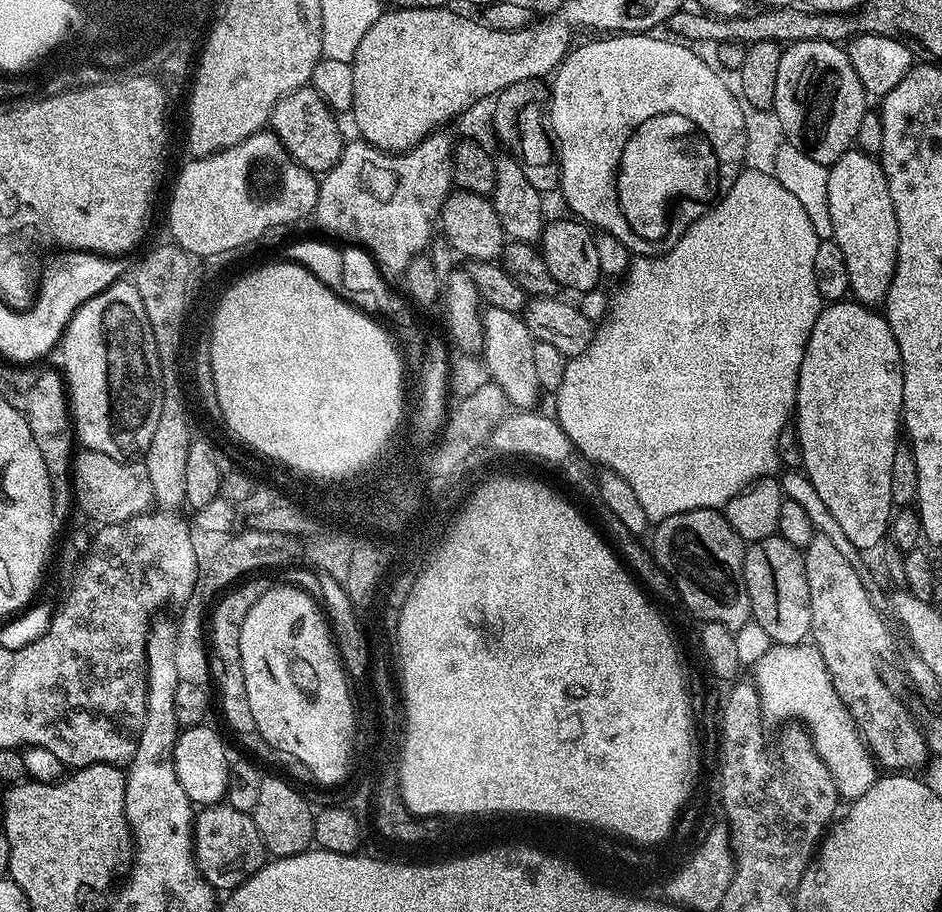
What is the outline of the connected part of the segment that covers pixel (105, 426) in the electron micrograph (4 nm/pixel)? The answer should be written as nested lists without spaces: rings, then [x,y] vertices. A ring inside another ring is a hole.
[[[117,282],[109,285],[96,296],[90,297],[88,301],[80,306],[70,318],[64,328],[63,336],[59,340],[58,353],[60,360],[64,363],[62,375],[66,381],[66,391],[70,401],[70,415],[74,425],[74,436],[81,445],[90,450],[98,450],[98,454],[110,454],[110,458],[119,460],[131,457],[131,452],[146,450],[150,446],[150,438],[154,438],[154,430],[158,430],[158,418],[163,414],[163,382],[160,380],[159,352],[156,349],[155,334],[152,332],[151,324],[147,320],[147,310],[143,305],[142,298],[132,282]]]

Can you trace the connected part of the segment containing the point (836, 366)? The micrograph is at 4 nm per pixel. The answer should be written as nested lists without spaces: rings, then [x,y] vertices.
[[[852,298],[828,302],[810,330],[806,354],[798,370],[794,423],[800,439],[802,472],[808,475],[818,499],[832,515],[840,532],[856,548],[869,550],[886,540],[894,515],[890,494],[890,470],[902,440],[904,367],[898,342],[887,319],[869,305]]]

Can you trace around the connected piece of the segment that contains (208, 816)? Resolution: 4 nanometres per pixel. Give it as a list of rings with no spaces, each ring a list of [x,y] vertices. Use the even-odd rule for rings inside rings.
[[[227,802],[209,804],[201,807],[195,813],[192,821],[192,847],[196,853],[196,865],[202,874],[202,878],[206,878],[206,882],[213,890],[219,890],[224,894],[231,892],[242,882],[246,882],[266,863],[262,834],[258,834],[256,821],[252,819],[249,813],[234,810],[234,806],[230,806]]]

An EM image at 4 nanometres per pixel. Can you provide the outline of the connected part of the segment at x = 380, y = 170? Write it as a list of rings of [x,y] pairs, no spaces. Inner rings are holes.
[[[437,130],[407,152],[398,153],[384,152],[363,138],[349,139],[336,165],[323,173],[319,181],[320,189],[316,199],[314,220],[329,232],[329,237],[337,241],[346,240],[342,242],[364,249],[385,273],[407,273],[409,262],[425,251],[424,247],[432,236],[432,224],[434,228],[440,215],[440,207],[454,188],[452,176],[454,140],[451,140],[446,133],[447,131]]]

